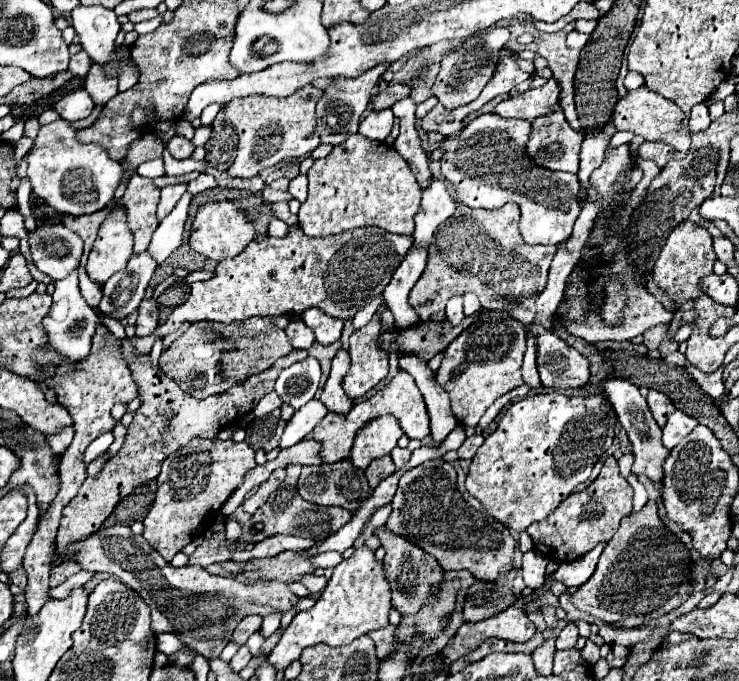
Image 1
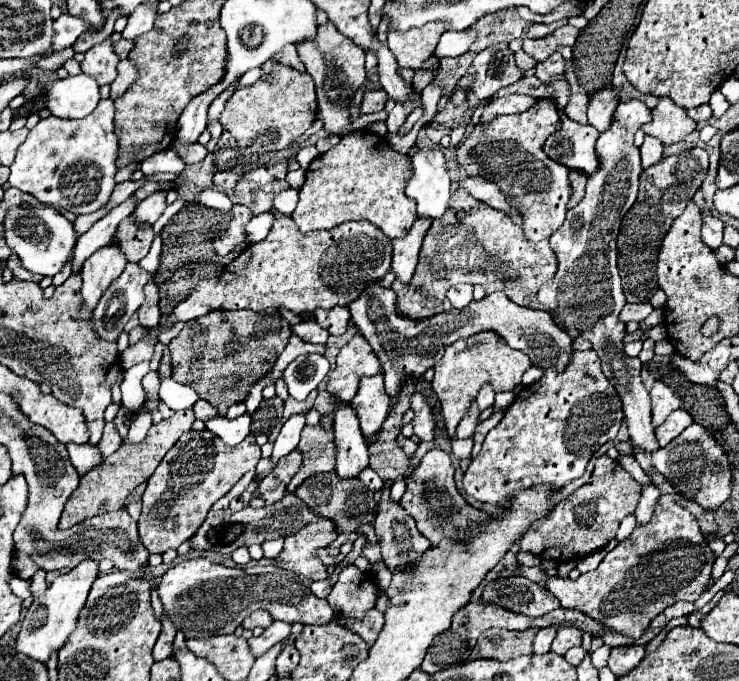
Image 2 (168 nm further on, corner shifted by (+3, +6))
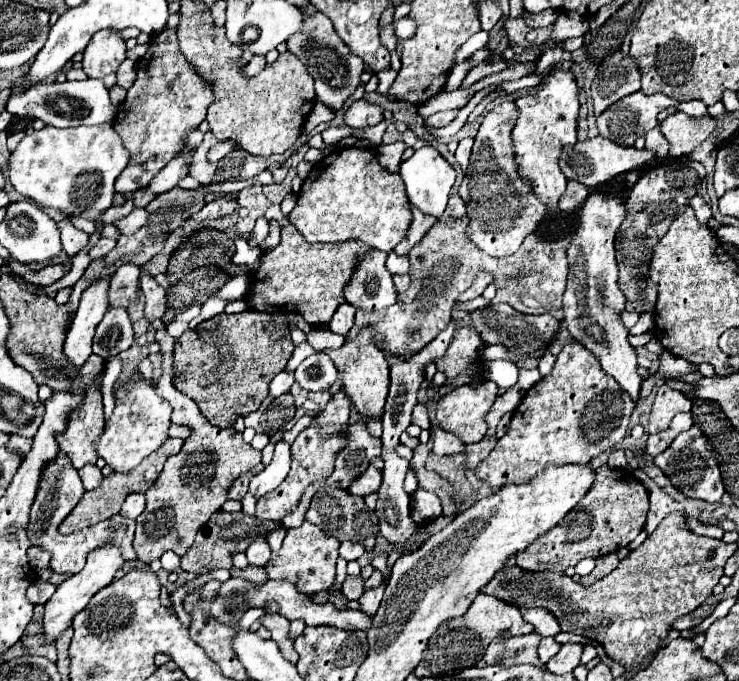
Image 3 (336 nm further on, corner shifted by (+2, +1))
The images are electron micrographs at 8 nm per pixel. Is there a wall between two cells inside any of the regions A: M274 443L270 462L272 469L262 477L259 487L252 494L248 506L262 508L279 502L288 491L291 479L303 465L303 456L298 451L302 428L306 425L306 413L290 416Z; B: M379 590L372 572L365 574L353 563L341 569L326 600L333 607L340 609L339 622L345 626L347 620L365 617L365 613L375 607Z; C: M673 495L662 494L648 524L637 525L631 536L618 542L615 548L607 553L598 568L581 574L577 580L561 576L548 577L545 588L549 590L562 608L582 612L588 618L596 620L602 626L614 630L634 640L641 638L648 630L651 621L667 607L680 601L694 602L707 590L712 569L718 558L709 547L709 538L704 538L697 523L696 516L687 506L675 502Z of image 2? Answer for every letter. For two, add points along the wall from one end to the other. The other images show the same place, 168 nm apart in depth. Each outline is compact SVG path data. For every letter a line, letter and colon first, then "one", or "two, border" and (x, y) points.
A: two, border (296, 449), (290, 451), (273, 468)
B: one
C: one

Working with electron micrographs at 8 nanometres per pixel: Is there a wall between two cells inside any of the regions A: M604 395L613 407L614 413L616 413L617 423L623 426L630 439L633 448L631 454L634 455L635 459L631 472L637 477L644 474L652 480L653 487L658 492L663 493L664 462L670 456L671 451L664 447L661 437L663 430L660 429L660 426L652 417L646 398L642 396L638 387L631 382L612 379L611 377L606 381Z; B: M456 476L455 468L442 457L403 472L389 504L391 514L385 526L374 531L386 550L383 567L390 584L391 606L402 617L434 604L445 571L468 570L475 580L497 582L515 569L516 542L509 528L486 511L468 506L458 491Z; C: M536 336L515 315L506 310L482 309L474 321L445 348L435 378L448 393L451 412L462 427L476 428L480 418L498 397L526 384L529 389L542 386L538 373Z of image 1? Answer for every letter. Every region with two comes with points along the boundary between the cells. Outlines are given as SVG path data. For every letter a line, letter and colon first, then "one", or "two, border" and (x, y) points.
A: one
B: two, border (385, 526), (389, 532), (402, 536), (429, 553), (444, 571)
C: two, border (528, 332), (526, 334), (526, 348), (520, 369), (523, 382)

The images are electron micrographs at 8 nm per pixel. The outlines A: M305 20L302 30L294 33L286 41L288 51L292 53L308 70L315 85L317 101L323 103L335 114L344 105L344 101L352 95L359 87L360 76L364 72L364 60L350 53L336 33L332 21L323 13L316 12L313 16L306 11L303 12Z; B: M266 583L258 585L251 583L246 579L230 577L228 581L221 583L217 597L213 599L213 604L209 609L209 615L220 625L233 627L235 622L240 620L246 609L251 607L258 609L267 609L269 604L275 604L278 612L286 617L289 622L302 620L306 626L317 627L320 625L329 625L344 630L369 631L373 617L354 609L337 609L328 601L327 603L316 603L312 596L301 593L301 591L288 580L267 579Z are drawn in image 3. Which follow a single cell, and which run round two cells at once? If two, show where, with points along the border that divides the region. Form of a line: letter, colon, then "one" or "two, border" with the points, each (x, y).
A: one
B: one

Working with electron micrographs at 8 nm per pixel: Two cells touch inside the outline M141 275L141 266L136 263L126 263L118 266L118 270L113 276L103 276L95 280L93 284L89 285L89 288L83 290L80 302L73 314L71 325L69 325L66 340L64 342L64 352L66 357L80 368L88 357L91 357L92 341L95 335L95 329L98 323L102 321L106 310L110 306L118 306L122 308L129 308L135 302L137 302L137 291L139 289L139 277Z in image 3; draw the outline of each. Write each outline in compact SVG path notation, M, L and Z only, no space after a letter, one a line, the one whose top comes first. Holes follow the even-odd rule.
M126 263L118 266L113 274L108 290L108 301L111 306L129 308L137 302L141 266Z
M112 276L99 277L83 290L77 311L73 314L64 342L64 352L78 368L93 354L95 329L111 306L108 301L111 279Z

